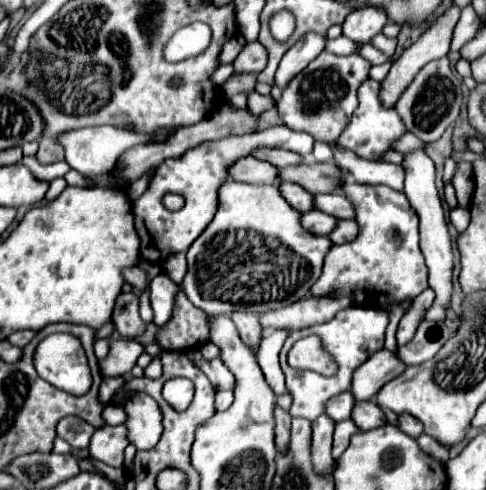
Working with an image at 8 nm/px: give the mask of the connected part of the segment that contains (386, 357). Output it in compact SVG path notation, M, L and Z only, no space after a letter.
M386 348L372 354L356 372L352 382L352 394L358 400L370 400L376 396L376 392L402 374L406 370L406 364L398 358L396 352L390 352Z

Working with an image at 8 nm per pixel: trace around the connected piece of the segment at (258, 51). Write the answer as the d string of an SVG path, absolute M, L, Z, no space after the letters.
M250 42L234 60L234 74L250 74L262 72L268 62L268 52L260 42Z

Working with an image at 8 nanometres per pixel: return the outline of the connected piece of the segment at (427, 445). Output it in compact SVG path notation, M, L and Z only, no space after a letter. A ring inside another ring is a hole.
M422 434L422 436L418 438L418 446L422 448L422 452L430 454L432 458L438 458L442 464L446 464L446 462L448 462L448 446L440 444L440 442L438 442L438 440L434 440L432 436Z

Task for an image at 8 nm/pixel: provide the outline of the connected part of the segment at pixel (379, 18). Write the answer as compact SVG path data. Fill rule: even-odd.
M362 8L354 10L342 24L342 36L354 40L354 42L370 42L376 34L382 32L388 18L378 8Z

